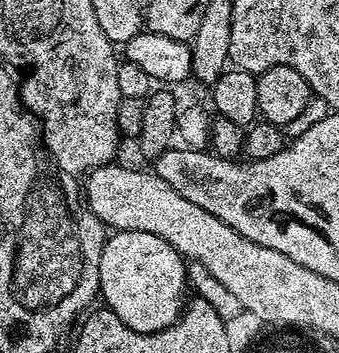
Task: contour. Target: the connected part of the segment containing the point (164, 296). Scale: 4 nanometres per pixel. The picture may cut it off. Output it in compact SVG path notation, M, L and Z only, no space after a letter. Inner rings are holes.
M126 229L114 232L103 247L99 279L100 296L103 301L105 297L106 303L109 304L108 312L123 323L127 323L127 327L131 327L137 333L158 333L160 329L167 329L176 323L183 312L185 289L187 290L187 265L181 254L171 247L171 243L159 239L159 235Z

